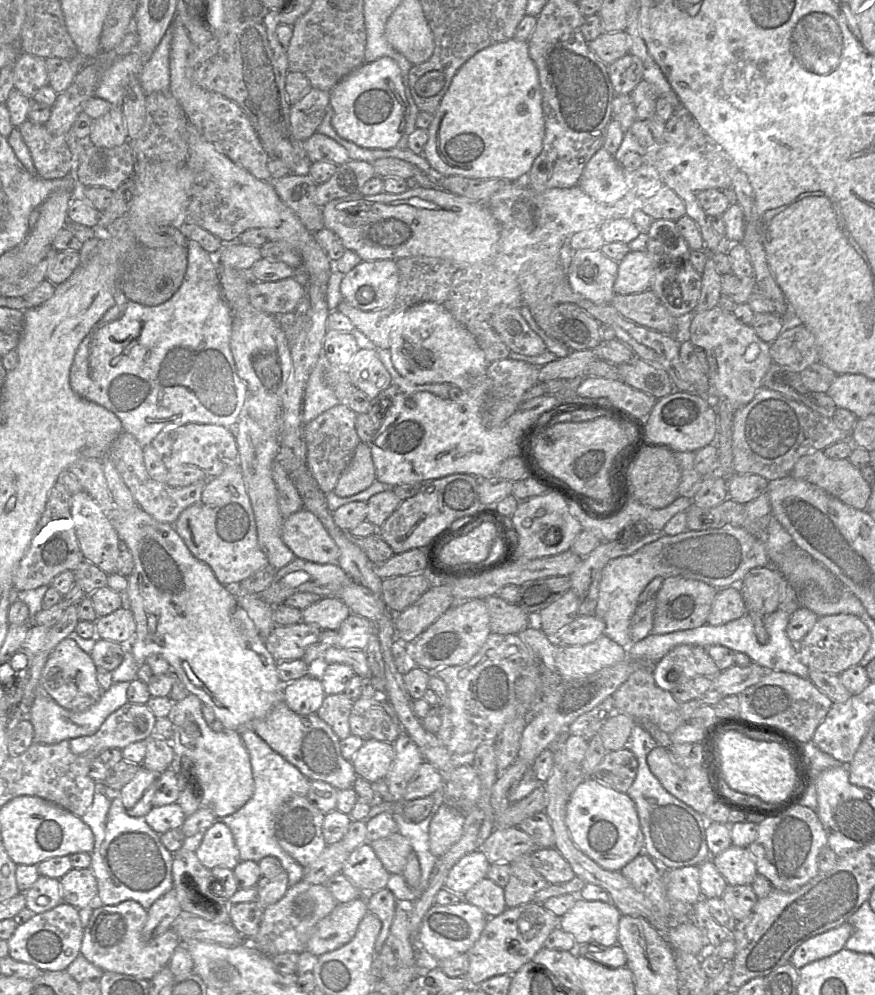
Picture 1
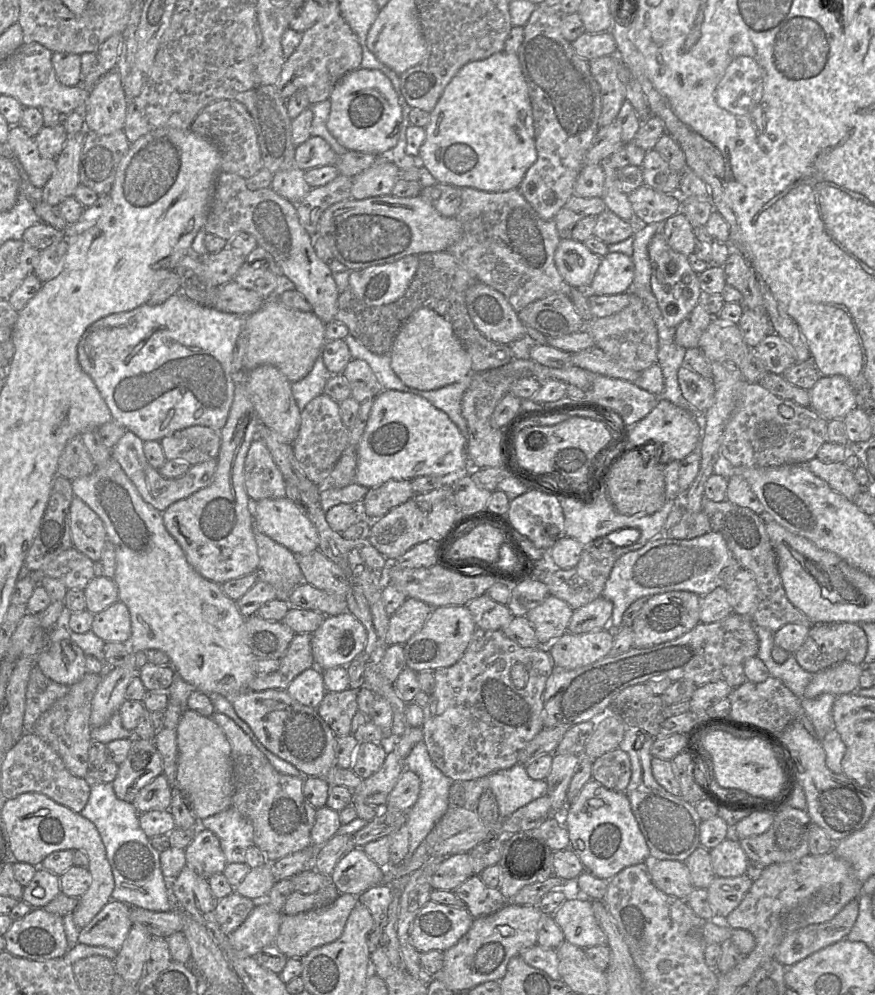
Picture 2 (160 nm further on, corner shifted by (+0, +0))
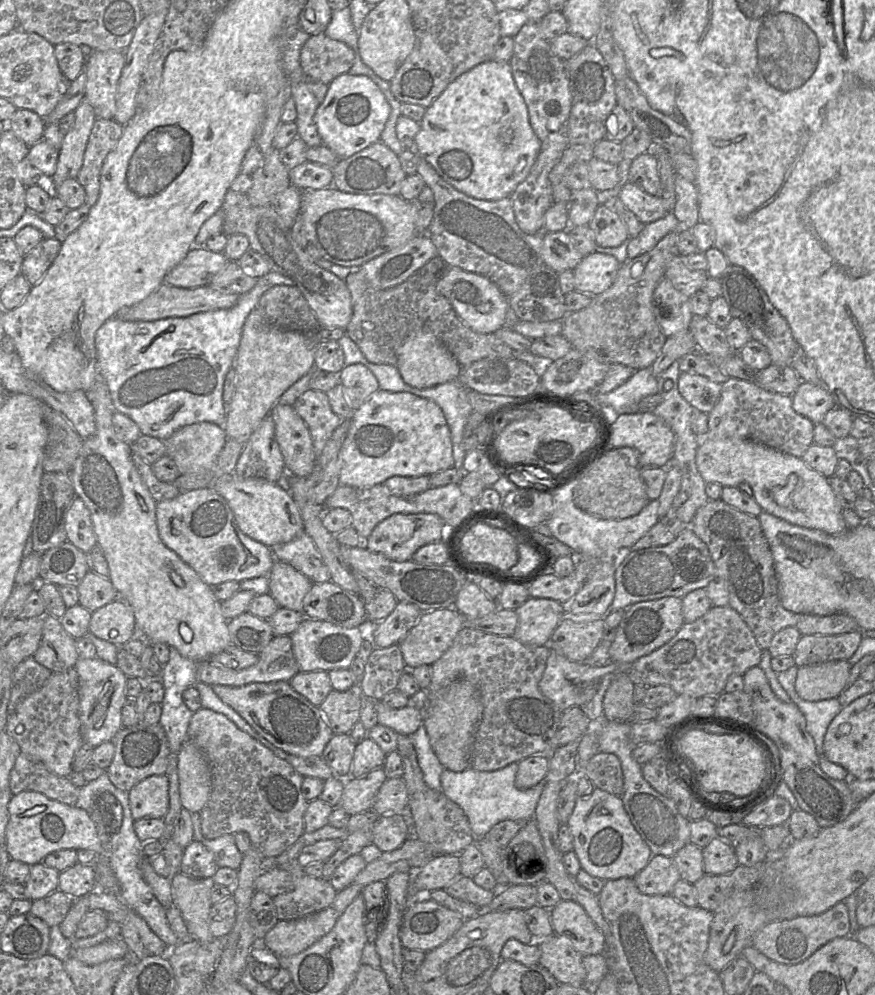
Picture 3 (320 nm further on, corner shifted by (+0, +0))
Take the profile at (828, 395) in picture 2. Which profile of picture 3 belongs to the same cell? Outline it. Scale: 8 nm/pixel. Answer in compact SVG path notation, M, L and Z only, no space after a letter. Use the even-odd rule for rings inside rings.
M803 380L791 397L793 409L814 424L822 423L825 414L836 406L832 394L825 386Z

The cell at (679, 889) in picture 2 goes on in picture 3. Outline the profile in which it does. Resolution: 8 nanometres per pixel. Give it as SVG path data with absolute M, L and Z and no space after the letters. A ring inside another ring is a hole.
M653 855L638 874L633 877L638 890L646 895L671 895L675 884L681 879L678 868L672 857Z

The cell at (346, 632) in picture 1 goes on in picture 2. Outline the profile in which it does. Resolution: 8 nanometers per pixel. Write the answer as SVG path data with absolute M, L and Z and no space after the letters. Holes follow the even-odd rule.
M349 611L326 616L311 637L315 667L327 670L347 666L364 652L367 632L363 624Z

